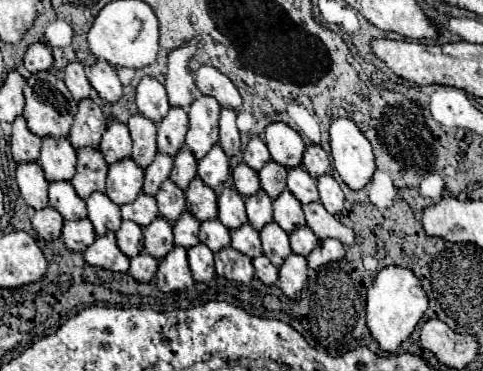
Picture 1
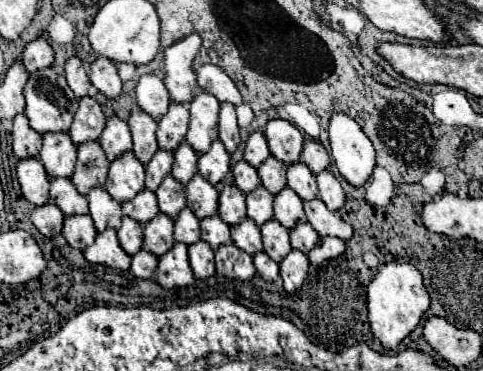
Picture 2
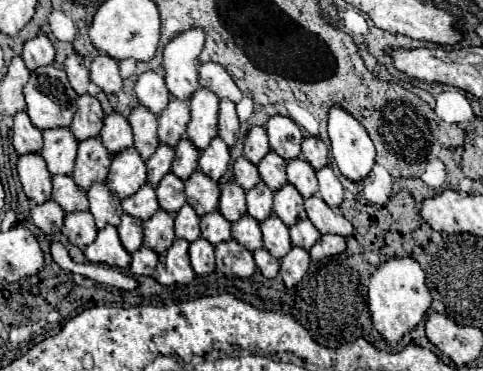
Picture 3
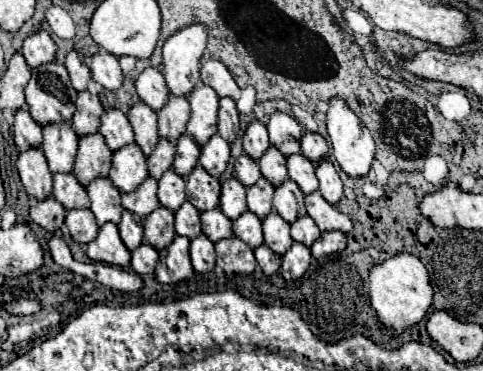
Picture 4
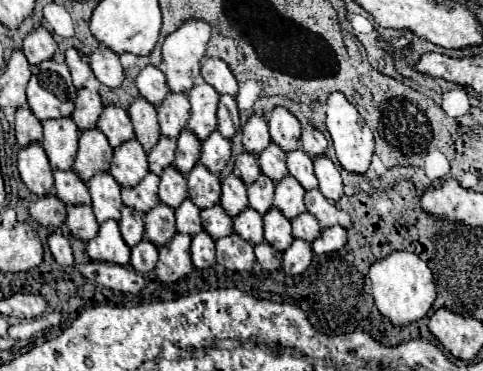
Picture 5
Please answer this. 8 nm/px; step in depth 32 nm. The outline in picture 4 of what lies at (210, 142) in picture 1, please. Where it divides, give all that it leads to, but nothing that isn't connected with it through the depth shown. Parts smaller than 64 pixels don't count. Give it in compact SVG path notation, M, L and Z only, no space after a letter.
M200 84L190 96L188 102L192 106L190 122L186 128L186 134L194 138L198 146L204 146L218 130L216 130L216 114L218 114L218 94L206 86Z

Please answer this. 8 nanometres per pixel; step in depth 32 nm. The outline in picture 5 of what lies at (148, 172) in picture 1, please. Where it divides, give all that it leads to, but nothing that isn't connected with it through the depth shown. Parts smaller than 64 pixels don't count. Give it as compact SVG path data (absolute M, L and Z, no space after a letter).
M162 136L158 144L152 148L148 154L148 166L152 174L162 174L164 168L168 168L174 162L174 152L176 152L176 140Z

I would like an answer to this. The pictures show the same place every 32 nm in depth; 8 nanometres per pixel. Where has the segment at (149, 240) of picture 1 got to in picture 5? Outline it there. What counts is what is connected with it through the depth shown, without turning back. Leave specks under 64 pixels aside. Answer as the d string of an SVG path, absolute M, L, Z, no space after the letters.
M158 204L156 208L152 208L144 216L144 232L146 232L144 236L152 240L152 244L156 246L168 244L168 240L172 240L172 236L176 234L174 210L168 208L166 204Z

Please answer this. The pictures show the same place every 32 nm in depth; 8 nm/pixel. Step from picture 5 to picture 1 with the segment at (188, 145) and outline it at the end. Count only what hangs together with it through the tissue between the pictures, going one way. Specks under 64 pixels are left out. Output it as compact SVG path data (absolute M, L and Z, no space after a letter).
M184 146L176 158L174 158L174 168L172 168L172 174L170 174L170 180L180 186L182 190L188 188L188 184L196 178L196 158L194 154Z

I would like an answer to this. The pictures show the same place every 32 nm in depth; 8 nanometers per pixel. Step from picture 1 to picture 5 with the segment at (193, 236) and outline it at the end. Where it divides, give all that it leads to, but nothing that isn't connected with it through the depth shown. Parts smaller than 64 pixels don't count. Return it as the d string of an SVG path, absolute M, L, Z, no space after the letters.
M188 198L176 208L176 230L188 236L196 236L202 230L200 210Z

